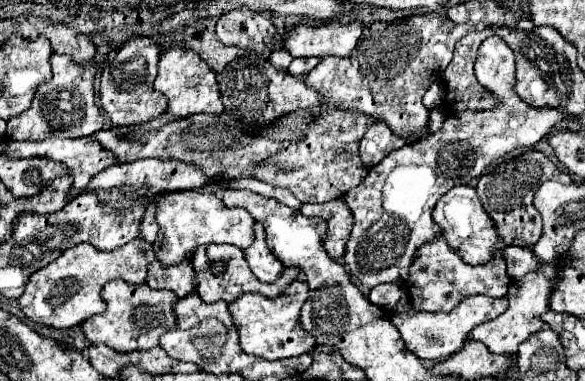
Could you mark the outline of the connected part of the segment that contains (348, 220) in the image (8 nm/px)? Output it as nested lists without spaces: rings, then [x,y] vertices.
[[[334,198],[332,202],[324,204],[304,204],[300,212],[306,216],[320,216],[328,222],[328,236],[324,248],[332,258],[342,258],[352,230],[352,212],[348,210],[344,198]]]

